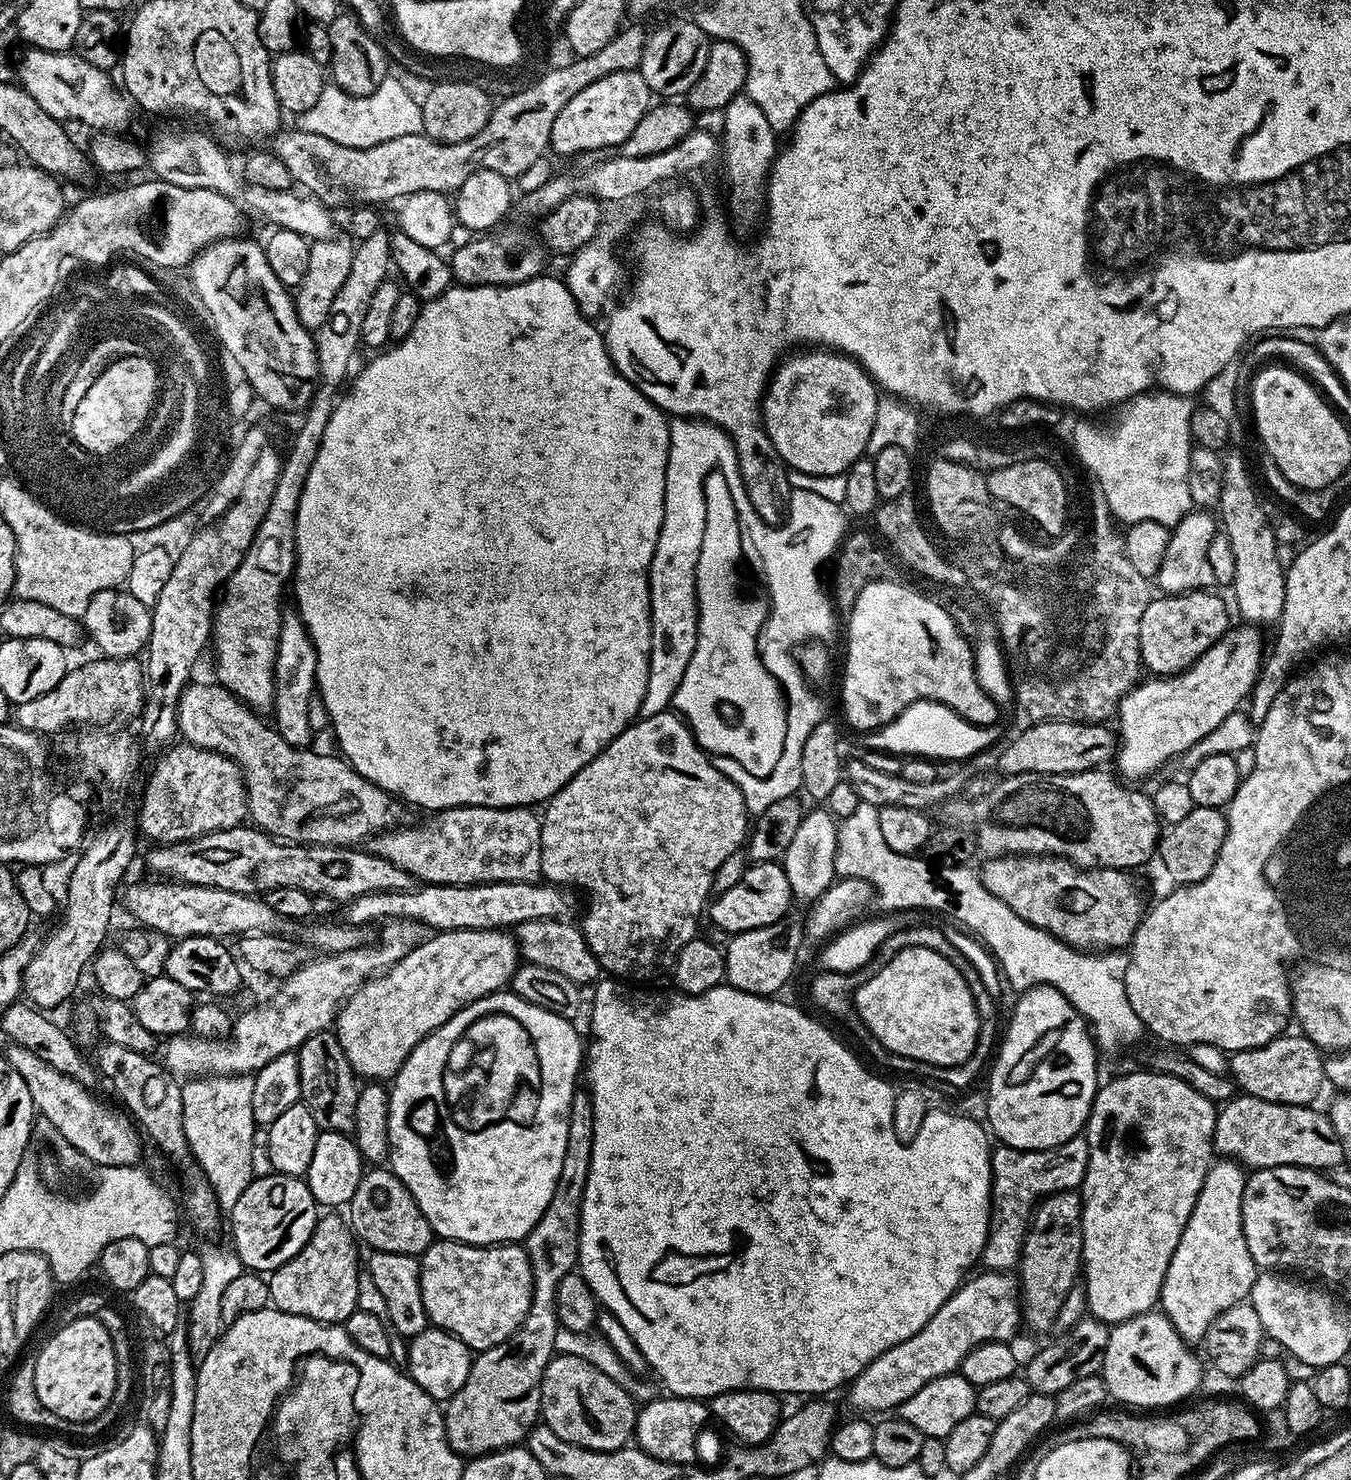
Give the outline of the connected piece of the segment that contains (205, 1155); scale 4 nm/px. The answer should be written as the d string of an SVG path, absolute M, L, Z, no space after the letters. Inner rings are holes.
M251 1075L197 1076L189 1079L182 1087L182 1123L185 1127L191 1159L199 1165L203 1179L213 1186L236 1183L239 1185L252 1171L251 1154L258 1144L256 1139L258 1125L250 1106L250 1094L254 1094Z

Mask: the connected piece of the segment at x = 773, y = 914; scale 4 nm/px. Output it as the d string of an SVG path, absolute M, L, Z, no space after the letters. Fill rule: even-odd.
M780 862L771 864L753 863L742 874L738 886L730 886L730 890L719 893L711 901L710 916L712 920L727 934L754 930L783 921L789 914L788 907L793 906L790 883L786 880L784 865Z

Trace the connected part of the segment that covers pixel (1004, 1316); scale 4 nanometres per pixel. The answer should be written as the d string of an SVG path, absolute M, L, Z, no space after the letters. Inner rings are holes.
M984 1270L981 1273L981 1276L965 1279L960 1289L947 1300L942 1310L938 1310L938 1314L934 1314L934 1318L930 1318L930 1322L926 1322L926 1326L922 1326L922 1330L918 1330L918 1334L906 1338L906 1342L898 1342L864 1367L862 1374L858 1374L847 1389L848 1400L854 1407L861 1408L864 1414L884 1414L899 1409L900 1404L918 1394L926 1382L953 1375L962 1358L966 1358L974 1346L1015 1341L1016 1331L1022 1328L1017 1277L1007 1272Z

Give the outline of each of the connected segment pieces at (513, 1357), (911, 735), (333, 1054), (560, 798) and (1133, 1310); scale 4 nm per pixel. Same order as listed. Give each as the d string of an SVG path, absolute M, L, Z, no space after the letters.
M577 1090L570 1102L566 1158L562 1158L562 1170L558 1173L550 1206L546 1206L542 1218L538 1218L522 1244L530 1258L530 1310L526 1310L522 1326L518 1326L518 1330L514 1330L506 1342L498 1342L498 1346L479 1353L473 1359L466 1386L462 1386L462 1390L449 1398L442 1408L446 1438L462 1458L485 1456L488 1452L523 1445L527 1441L528 1431L535 1428L541 1419L540 1387L543 1370L557 1351L556 1332L561 1331L556 1320L556 1291L558 1282L562 1282L562 1278L566 1278L566 1274L577 1267L580 1259L582 1198L590 1178L590 1154L593 1150L592 1093Z
M919 700L907 707L881 729L867 733L864 748L873 751L888 751L892 755L915 756L935 760L960 760L996 743L1002 736L1001 725L977 725L963 719L958 713L936 701Z
M335 1031L319 1032L295 1051L298 1058L300 1099L314 1114L314 1122L325 1132L346 1132L354 1130L354 1106L358 1103L358 1077L353 1072Z
M665 710L629 724L622 734L618 734L618 738L611 740L590 763L582 766L582 770L578 770L578 774L574 774L574 778L570 778L570 782L562 786L562 790L553 794L543 809L545 812L542 812L540 822L542 830L540 875L549 884L563 886L565 889L581 888L588 895L588 905L584 908L584 917L578 920L578 927L585 936L594 958L609 977L619 978L624 982L648 982L644 980L652 980L655 976L662 975L664 971L665 975L676 967L676 955L680 953L682 946L697 939L696 927L700 924L700 915L703 912L705 915L709 907L710 897L713 895L712 883L714 874L718 874L718 866L722 866L722 862L726 862L730 854L741 851L749 835L750 813L742 790L728 777L723 767L715 768L712 763L713 757L696 743L696 738L687 723L681 717L679 720L672 710Z
M1143 1070L1132 1072L1129 1076L1120 1076L1108 1085L1101 1087L1092 1099L1092 1113L1088 1116L1086 1135L1088 1137L1088 1169L1082 1185L1082 1238L1084 1239L1084 1259L1082 1261L1082 1281L1086 1290L1087 1311L1096 1320L1106 1325L1115 1326L1130 1318L1140 1316L1144 1312L1153 1311L1159 1305L1160 1291L1166 1278L1166 1270L1170 1266L1170 1258L1174 1258L1174 1250L1178 1250L1178 1242L1182 1238L1182 1230L1186 1230L1186 1222L1196 1205L1198 1194L1204 1185L1208 1169L1214 1163L1214 1145L1212 1135L1216 1125L1217 1105L1212 1104L1194 1086L1186 1086L1173 1076L1161 1072Z

